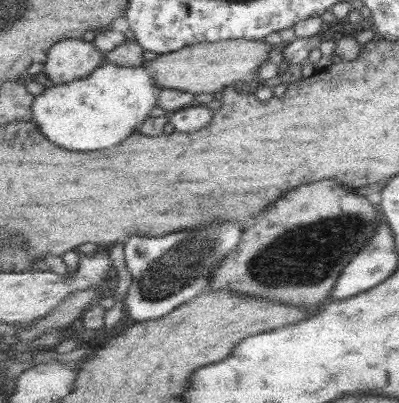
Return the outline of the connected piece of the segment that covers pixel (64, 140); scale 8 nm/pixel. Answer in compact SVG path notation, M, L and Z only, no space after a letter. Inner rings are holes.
M106 62L104 65L97 68L88 78L83 78L68 84L55 84L53 87L45 89L45 91L36 97L34 107L32 108L35 114L35 121L40 125L44 134L53 140L56 144L68 148L68 150L104 150L104 148L114 148L119 144L122 144L125 140L128 140L130 136L140 130L140 126L148 120L150 114L154 112L154 108L158 107L159 104L159 93L160 86L155 79L155 74L152 69L148 68L146 64L135 67L134 65L119 65L112 62Z

